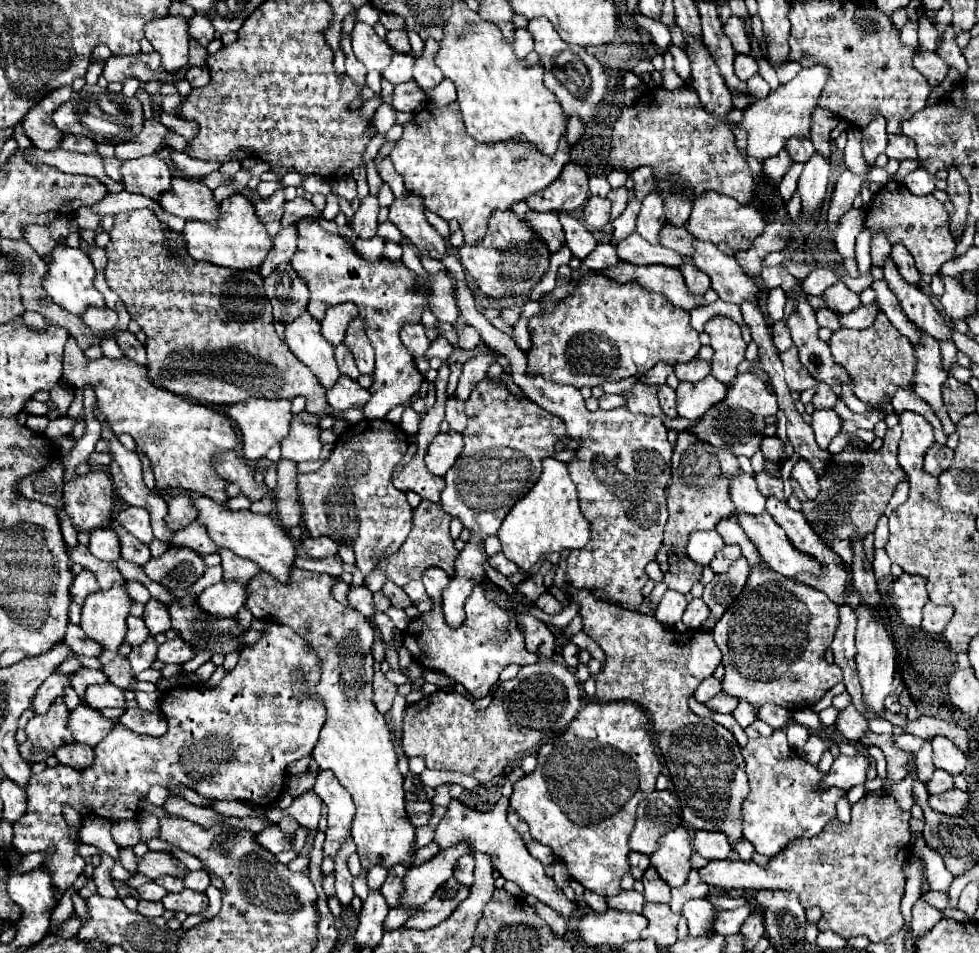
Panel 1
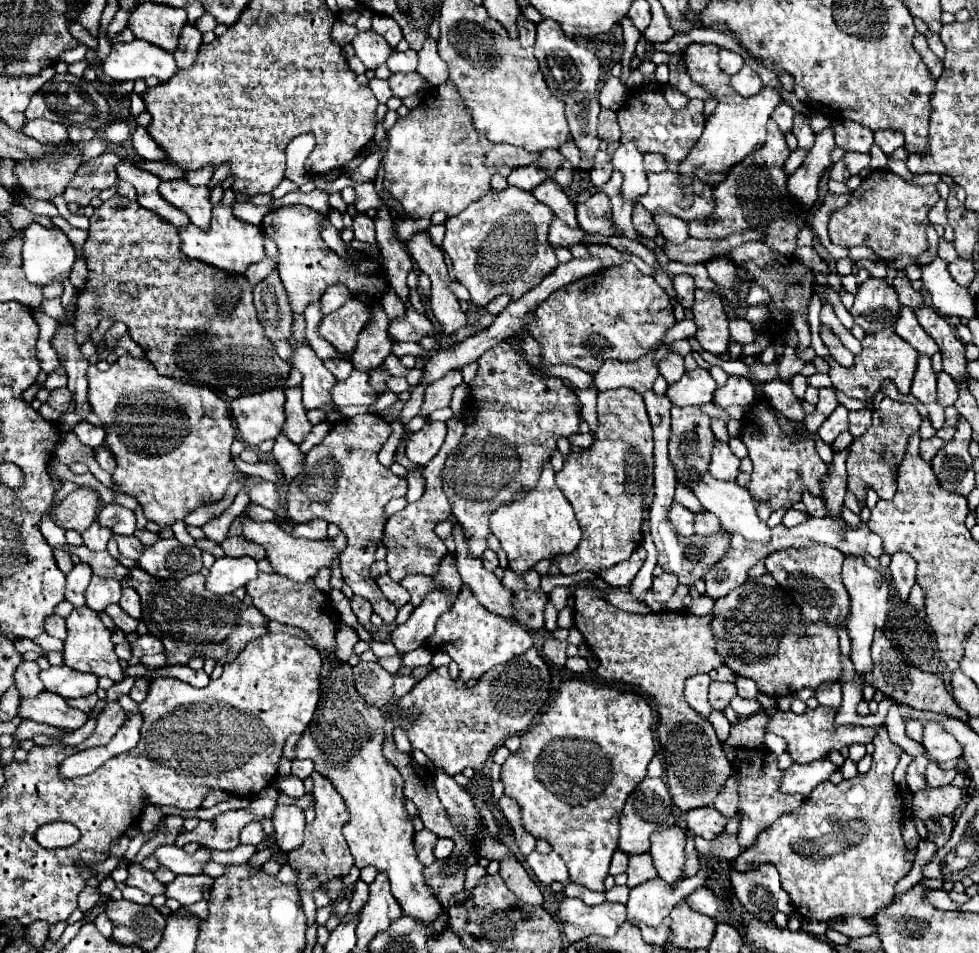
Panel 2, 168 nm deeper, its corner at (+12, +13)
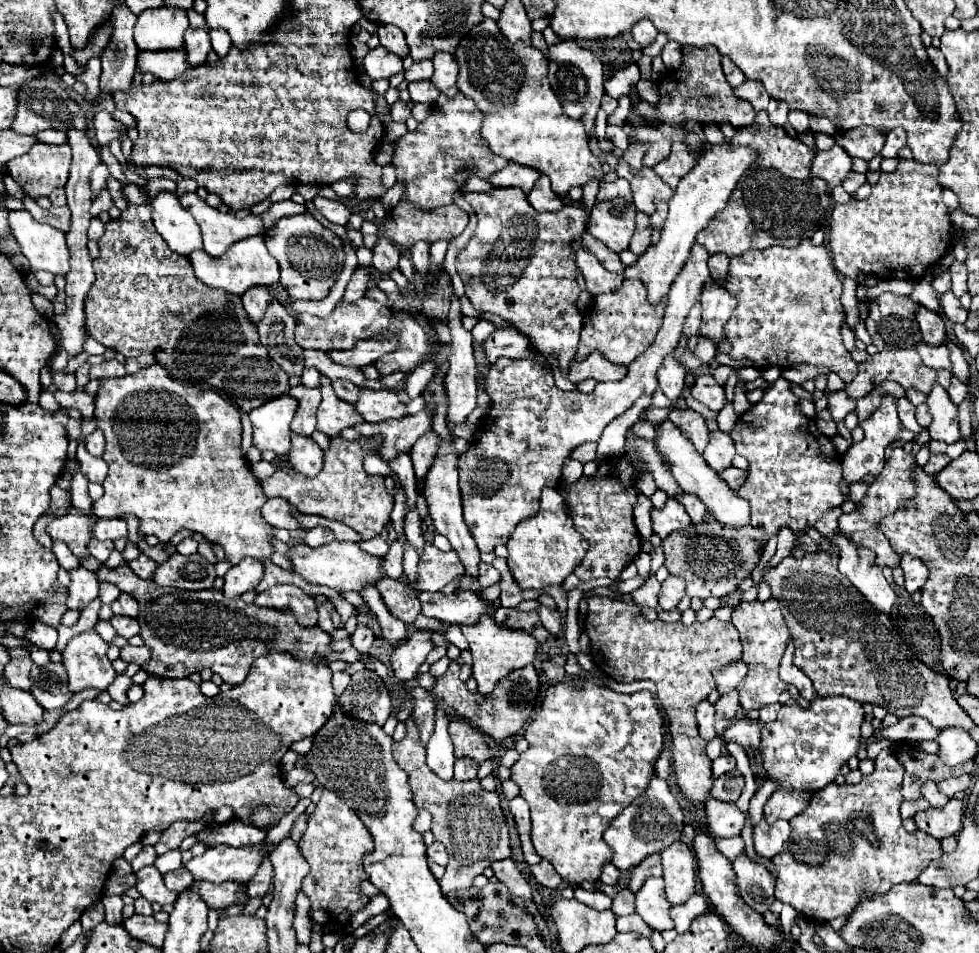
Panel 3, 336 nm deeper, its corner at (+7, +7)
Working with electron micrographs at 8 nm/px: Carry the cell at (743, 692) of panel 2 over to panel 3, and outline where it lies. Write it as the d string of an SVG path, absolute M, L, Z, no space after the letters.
M737 659L735 663L727 665L727 667L721 667L717 673L715 673L715 683L717 683L717 691L719 693L727 693L731 689L735 689L743 677L747 675L747 665Z

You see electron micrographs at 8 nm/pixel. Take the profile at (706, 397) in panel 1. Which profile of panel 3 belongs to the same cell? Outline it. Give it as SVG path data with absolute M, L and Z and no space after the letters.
M701 375L695 379L695 385L691 387L691 395L707 405L711 411L721 411L725 407L725 391L721 385L717 385L717 381L713 379L713 375Z

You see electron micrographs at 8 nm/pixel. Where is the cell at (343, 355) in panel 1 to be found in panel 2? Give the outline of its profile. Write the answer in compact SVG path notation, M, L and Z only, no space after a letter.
M330 357L330 359L324 359L324 365L330 369L330 373L336 377L336 379L346 379L350 373L352 373L352 363L348 359L342 359L342 357Z

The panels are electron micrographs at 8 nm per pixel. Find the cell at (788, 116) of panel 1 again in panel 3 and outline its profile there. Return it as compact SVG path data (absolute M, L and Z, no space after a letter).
M723 141L721 145L709 147L697 167L685 175L677 189L675 195L669 199L669 215L667 221L661 229L661 239L653 245L647 247L647 251L631 265L625 269L627 279L639 279L643 281L647 289L647 299L651 305L659 305L663 297L669 293L671 283L679 275L681 267L685 265L689 251L695 243L695 235L707 227L707 223L721 211L725 209L731 191L735 189L737 181L745 173L745 169L753 161L753 151L745 147L731 147L729 141Z

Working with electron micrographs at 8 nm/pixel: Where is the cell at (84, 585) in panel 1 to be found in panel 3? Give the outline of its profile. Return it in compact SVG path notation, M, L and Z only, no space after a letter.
M77 567L69 571L71 583L69 583L69 597L67 597L67 609L81 611L87 603L91 603L99 595L99 581L97 575L87 571L85 567Z

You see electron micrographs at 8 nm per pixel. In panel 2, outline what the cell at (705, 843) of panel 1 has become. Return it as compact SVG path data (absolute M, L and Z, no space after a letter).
M714 807L692 809L686 815L686 825L692 835L700 835L704 839L714 839L724 831L726 819Z

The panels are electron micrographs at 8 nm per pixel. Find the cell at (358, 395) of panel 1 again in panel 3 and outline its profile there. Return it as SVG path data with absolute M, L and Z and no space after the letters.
M361 389L361 397L355 403L361 417L369 423L379 423L387 419L403 419L409 415L407 405L399 401L399 397L391 389L371 391Z

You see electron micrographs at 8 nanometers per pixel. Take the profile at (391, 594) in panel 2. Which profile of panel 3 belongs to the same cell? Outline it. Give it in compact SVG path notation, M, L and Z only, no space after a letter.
M381 579L375 587L381 593L381 599L387 605L389 613L393 613L393 617L401 619L407 625L415 623L415 619L421 613L421 605L417 593L405 581Z

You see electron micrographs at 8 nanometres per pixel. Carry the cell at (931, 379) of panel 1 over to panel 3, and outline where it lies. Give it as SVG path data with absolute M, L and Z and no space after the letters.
M937 383L933 391L929 393L927 405L933 415L933 423L929 427L931 439L943 441L943 443L957 443L961 439L959 435L959 417L957 417L957 405L949 399L947 391Z

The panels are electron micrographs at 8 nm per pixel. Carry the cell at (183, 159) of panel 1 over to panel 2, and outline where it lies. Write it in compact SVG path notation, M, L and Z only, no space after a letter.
M138 127L132 135L132 143L134 143L134 149L136 153L142 157L142 159L148 159L148 161L166 161L166 153L164 149L160 149L160 145L156 145L152 141L152 137L148 137L148 131L144 127Z

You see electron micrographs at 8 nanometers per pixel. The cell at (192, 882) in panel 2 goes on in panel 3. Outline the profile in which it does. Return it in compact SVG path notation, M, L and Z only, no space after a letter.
M201 881L197 883L193 889L197 889L205 903L215 909L215 911L221 911L221 909L227 909L231 905L239 905L241 901L237 899L237 893L241 891L241 885L233 885L233 883L225 883L225 885L213 885L209 881Z

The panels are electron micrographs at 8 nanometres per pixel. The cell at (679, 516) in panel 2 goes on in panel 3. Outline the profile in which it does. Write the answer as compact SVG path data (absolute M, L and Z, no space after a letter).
M667 499L663 509L651 509L651 523L653 523L653 533L665 539L677 529L685 529L685 525L691 525L689 515L685 509L681 509L681 503L675 499Z

